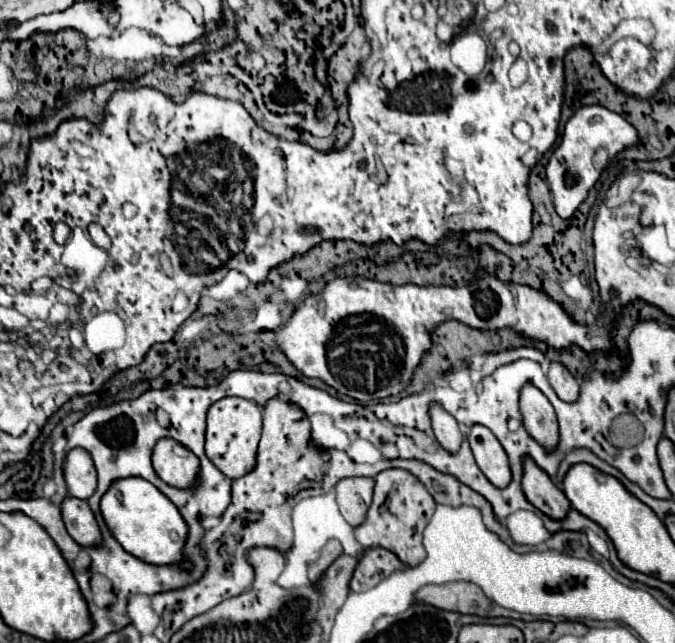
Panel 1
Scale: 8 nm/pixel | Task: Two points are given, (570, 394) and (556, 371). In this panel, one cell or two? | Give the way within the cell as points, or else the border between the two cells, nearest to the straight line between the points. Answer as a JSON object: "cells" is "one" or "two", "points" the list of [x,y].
{"cells":"one","points":[[558,385]]}

